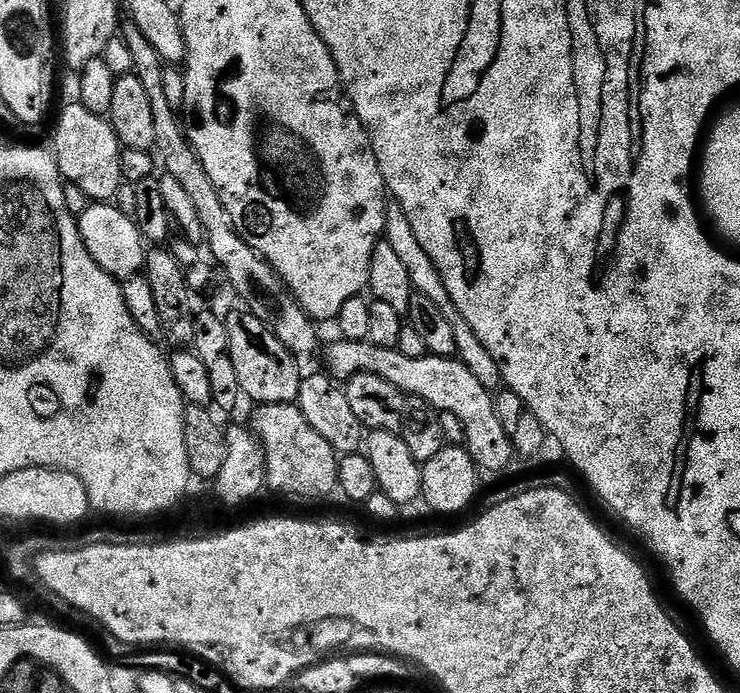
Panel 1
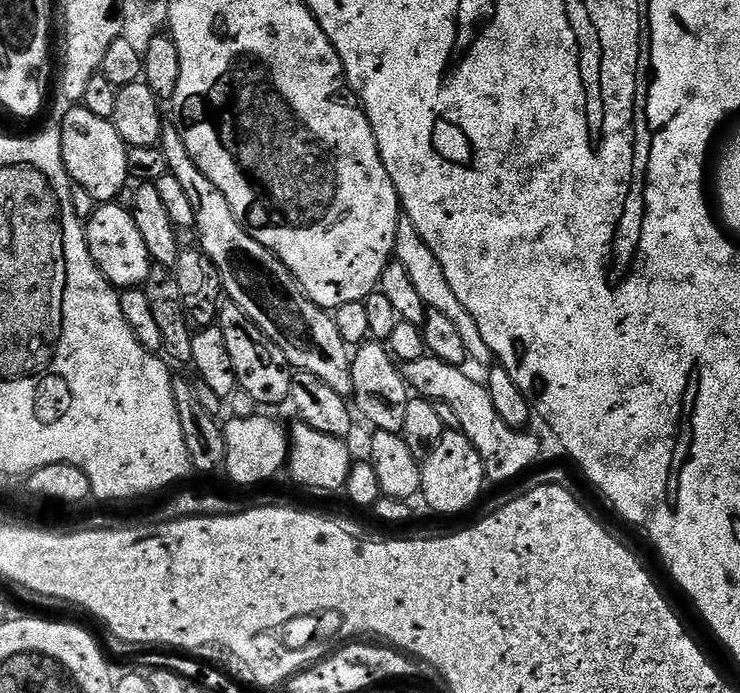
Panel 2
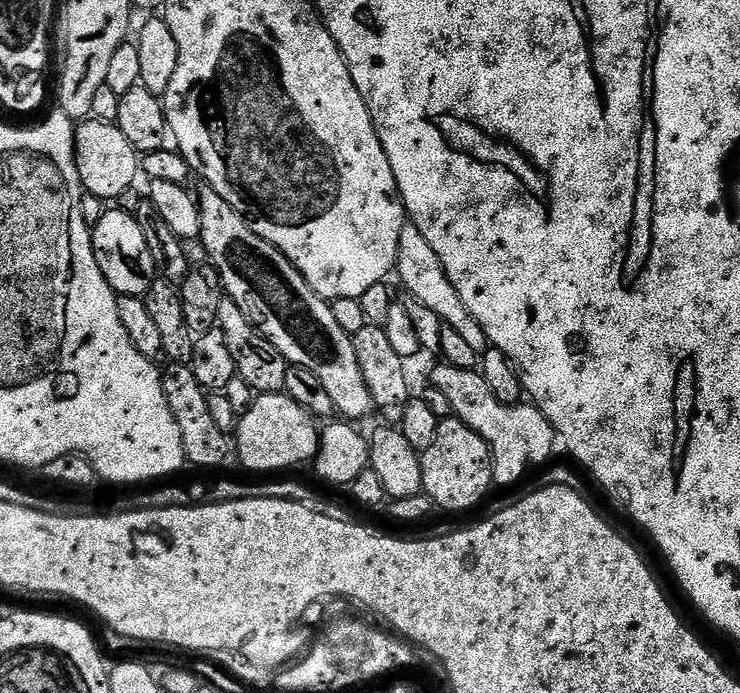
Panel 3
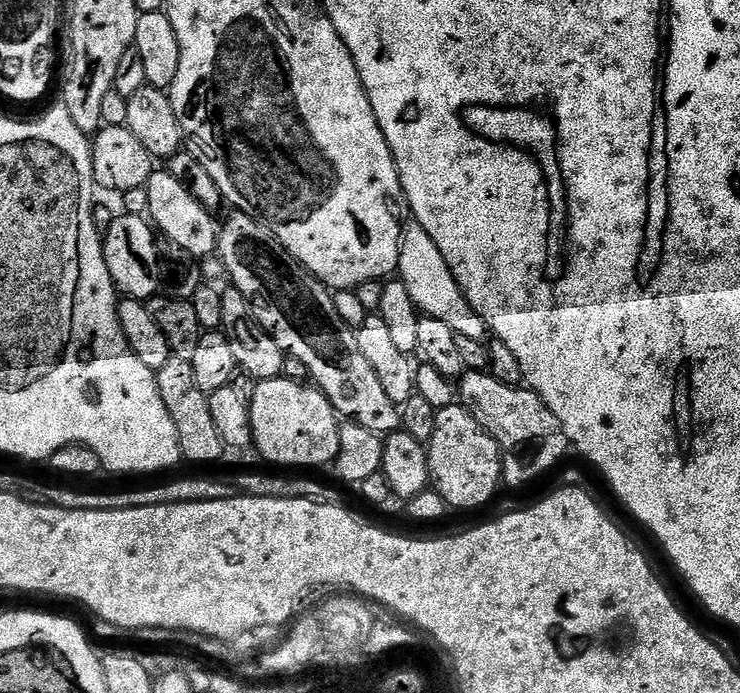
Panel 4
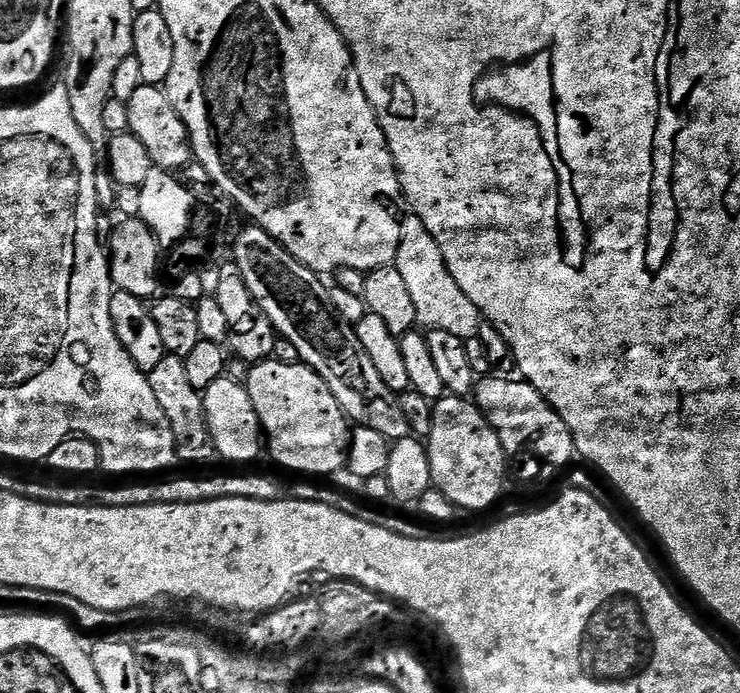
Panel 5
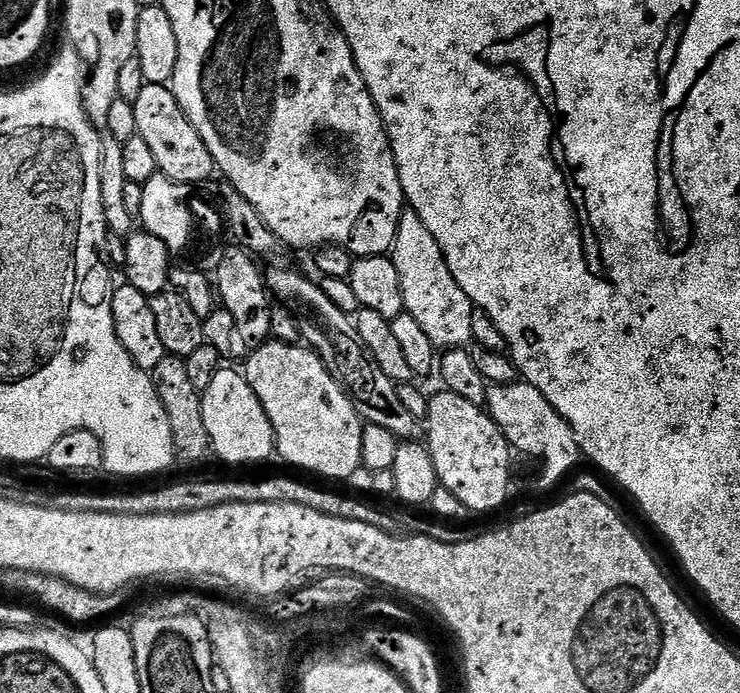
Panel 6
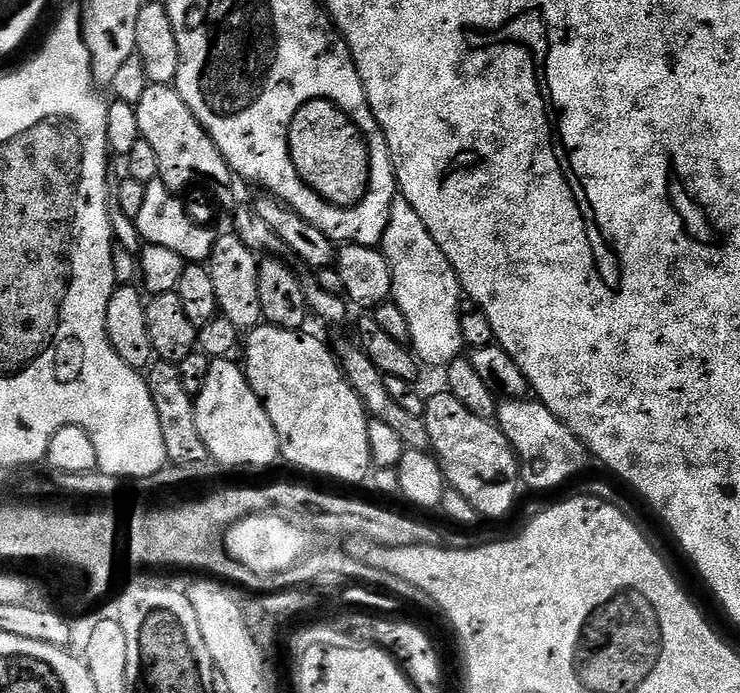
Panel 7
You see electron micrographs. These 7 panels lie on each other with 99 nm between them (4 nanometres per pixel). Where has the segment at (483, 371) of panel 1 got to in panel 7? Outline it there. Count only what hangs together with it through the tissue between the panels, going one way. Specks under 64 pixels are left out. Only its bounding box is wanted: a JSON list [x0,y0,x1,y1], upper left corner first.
[382,198,466,368]

